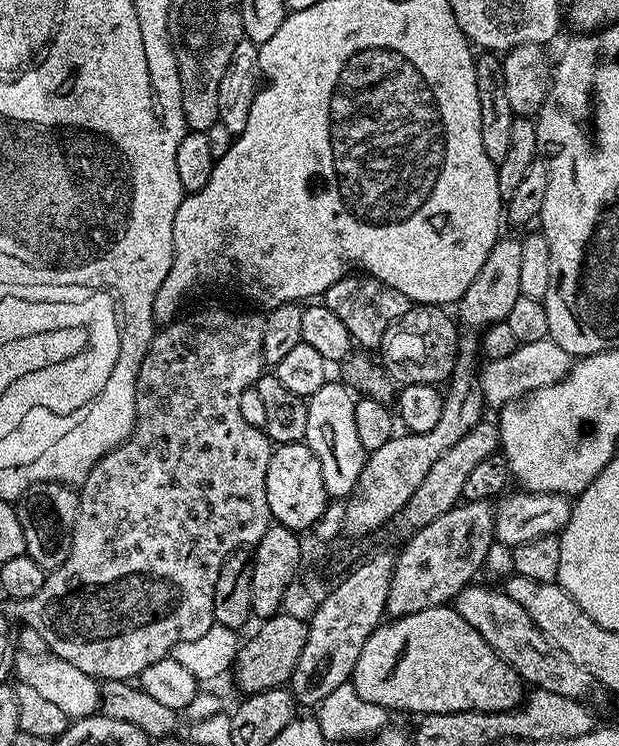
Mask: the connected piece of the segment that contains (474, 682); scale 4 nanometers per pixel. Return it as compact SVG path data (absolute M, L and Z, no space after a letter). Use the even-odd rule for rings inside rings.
M452 606L418 610L418 614L397 616L381 623L379 628L372 631L370 638L366 638L366 646L362 646L362 654L358 654L350 682L358 690L359 696L366 698L366 702L382 706L393 713L418 712L432 715L451 712L509 712L526 698L526 685L520 675Z

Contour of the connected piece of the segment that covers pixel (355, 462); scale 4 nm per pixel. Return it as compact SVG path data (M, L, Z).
M329 382L322 386L322 390L307 397L306 434L303 438L303 443L308 445L314 458L318 458L322 466L322 480L326 482L326 490L332 498L348 498L355 493L366 459L362 441L354 427L357 397L343 383L340 384Z

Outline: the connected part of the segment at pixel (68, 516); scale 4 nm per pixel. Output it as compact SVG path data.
M35 484L21 494L16 504L16 513L26 534L26 555L34 558L34 562L38 562L45 573L62 566L70 554L79 501L75 487L66 484Z

